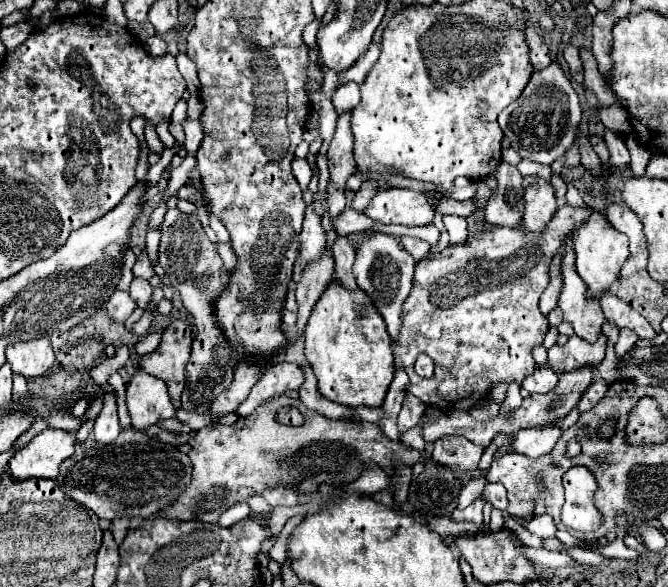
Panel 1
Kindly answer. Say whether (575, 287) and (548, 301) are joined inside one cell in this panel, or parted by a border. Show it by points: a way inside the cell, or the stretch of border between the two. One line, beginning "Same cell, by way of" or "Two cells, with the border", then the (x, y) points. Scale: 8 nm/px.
Two cells, with the border (558, 307), (558, 297), (561, 293), (562, 288), (561, 262), (564, 254), (564, 249), (562, 249)

